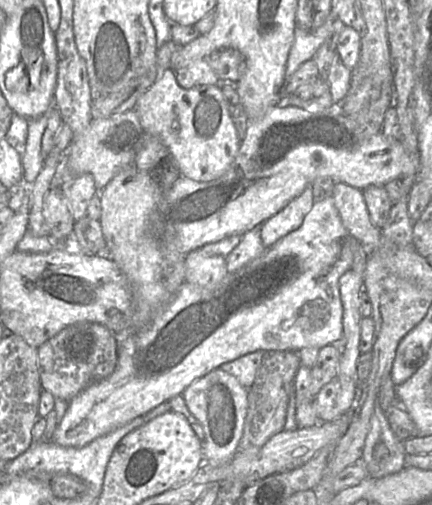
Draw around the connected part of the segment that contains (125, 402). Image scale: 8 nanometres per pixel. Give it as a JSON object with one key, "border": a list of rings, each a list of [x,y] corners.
{"border":[[[330,196],[314,202],[299,229],[282,237],[237,271],[228,272],[215,286],[202,288],[184,282],[172,300],[138,334],[136,344],[131,338],[119,338],[114,372],[89,385],[69,401],[66,413],[50,441],[60,446],[83,447],[174,396],[181,395],[195,380],[245,354],[257,350],[298,352],[305,347],[321,349],[336,344],[343,335],[339,280],[353,263],[351,242],[355,241],[349,235]]]}

